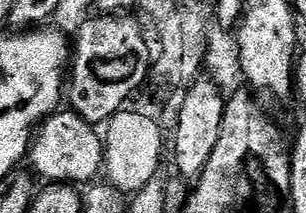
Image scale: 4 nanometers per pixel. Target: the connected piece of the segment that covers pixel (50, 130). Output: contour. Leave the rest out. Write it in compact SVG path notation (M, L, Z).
M63 111L52 113L38 125L28 149L27 162L30 162L30 169L39 178L45 178L44 181L66 184L90 183L102 171L102 135L98 135L96 127L80 119L74 111Z

